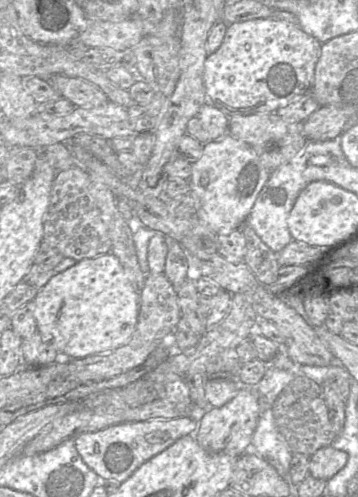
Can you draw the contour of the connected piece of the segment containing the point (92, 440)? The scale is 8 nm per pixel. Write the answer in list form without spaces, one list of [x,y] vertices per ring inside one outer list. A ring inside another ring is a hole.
[[[190,416],[121,422],[74,438],[75,447],[86,465],[102,479],[125,481],[144,462],[162,452],[179,438],[194,435],[198,421]]]

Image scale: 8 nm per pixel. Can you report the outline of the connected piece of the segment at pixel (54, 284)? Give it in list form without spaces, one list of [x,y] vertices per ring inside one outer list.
[[[112,253],[78,261],[53,276],[33,299],[38,333],[71,358],[114,350],[126,345],[135,331],[139,291]]]

